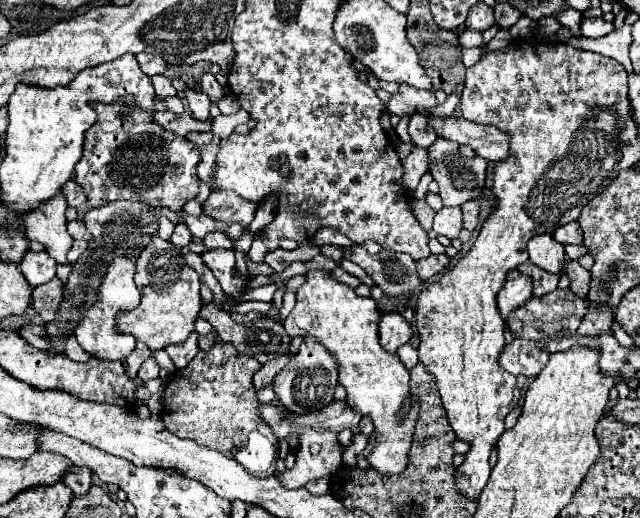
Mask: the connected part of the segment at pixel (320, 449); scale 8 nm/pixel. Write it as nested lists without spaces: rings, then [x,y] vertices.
[[[311,428],[299,436],[299,448],[295,456],[295,466],[291,470],[283,470],[277,474],[285,488],[301,488],[311,480],[333,476],[341,466],[341,450],[335,432],[313,432]]]

